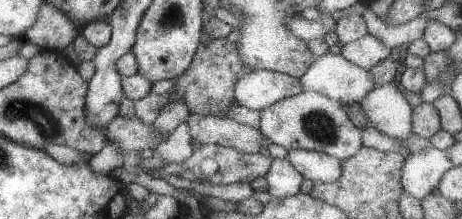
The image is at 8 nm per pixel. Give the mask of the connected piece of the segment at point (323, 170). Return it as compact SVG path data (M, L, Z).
M304 149L287 150L284 158L302 178L315 182L333 182L341 174L339 159L318 151Z

